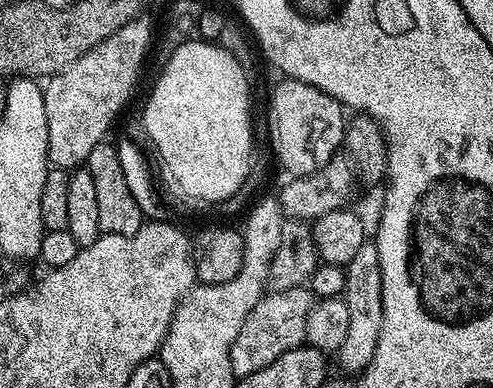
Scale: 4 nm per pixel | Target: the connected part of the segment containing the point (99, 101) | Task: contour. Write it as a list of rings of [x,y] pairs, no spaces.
[[[142,16],[131,20],[131,24],[123,24],[123,28],[107,36],[103,44],[95,44],[91,52],[79,56],[75,64],[52,75],[44,83],[50,167],[66,172],[84,167],[91,156],[91,148],[106,141],[108,134],[105,133],[128,104],[137,86],[145,53],[148,50],[150,53],[155,32],[153,34],[153,26],[147,19]]]

